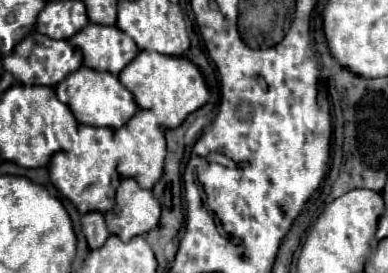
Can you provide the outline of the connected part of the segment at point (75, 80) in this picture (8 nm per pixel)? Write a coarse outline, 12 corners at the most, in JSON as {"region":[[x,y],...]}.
{"region":[[86,66],[55,87],[80,124],[120,128],[138,110],[110,72]]}

